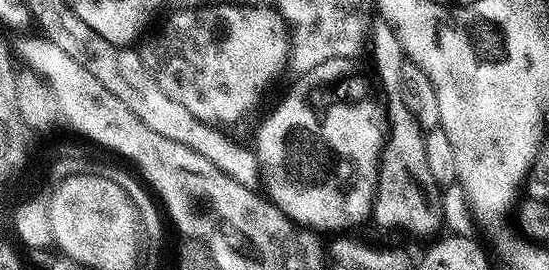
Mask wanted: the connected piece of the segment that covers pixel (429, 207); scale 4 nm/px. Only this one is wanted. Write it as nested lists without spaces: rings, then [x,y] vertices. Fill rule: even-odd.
[[[381,17],[376,18],[371,25],[370,55],[371,63],[375,66],[375,75],[388,99],[388,103],[385,103],[387,139],[383,142],[383,152],[379,157],[375,204],[371,206],[373,223],[387,231],[404,231],[407,235],[430,240],[440,234],[439,226],[443,223],[443,203],[439,200],[441,191],[429,174],[423,140],[425,132],[417,125],[413,113],[409,113],[409,109],[405,109],[401,102],[401,65],[405,62],[401,43],[397,41],[393,29]]]

